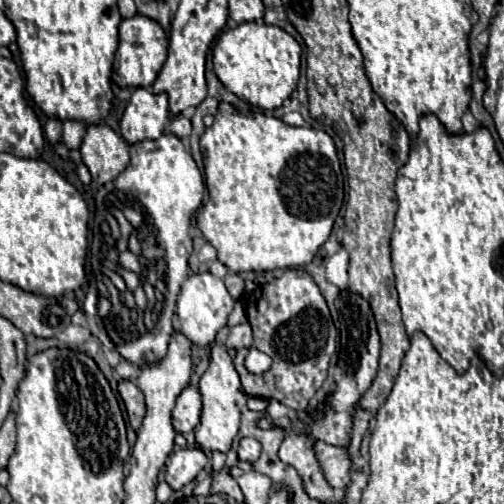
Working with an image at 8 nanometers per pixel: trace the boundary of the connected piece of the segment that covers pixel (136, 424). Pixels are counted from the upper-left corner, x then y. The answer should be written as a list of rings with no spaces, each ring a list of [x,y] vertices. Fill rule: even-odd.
[[[121,381],[119,383],[119,395],[125,401],[129,423],[133,427],[133,431],[139,431],[141,429],[141,423],[143,423],[143,417],[145,417],[145,401],[143,401],[141,391],[137,389],[135,383]]]

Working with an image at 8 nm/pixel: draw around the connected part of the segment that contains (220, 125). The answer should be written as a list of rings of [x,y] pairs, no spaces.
[[[221,103],[219,111],[215,113],[213,125],[209,129],[205,129],[205,133],[201,135],[201,153],[203,153],[205,183],[207,183],[207,191],[209,191],[209,201],[201,207],[201,211],[197,215],[197,225],[203,231],[205,239],[217,249],[221,263],[225,263],[231,271],[241,273],[241,271],[273,271],[273,269],[301,267],[301,265],[307,265],[313,261],[319,247],[329,239],[335,217],[339,215],[339,209],[343,205],[343,175],[341,175],[341,167],[339,167],[337,147],[335,147],[335,141],[325,131],[311,129],[311,127],[291,127],[291,125],[283,123],[281,119],[277,119],[273,115],[265,115],[261,111],[251,113],[251,115],[243,115],[233,105]]]

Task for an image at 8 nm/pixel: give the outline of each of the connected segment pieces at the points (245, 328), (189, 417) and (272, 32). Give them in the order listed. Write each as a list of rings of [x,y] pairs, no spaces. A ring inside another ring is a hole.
[[[241,323],[237,327],[231,327],[227,347],[229,349],[243,349],[243,347],[251,347],[251,341],[253,341],[253,337],[251,337],[249,323]]]
[[[187,387],[177,397],[173,409],[173,427],[177,433],[189,433],[199,425],[201,415],[201,393],[193,387]]]
[[[241,23],[219,35],[213,47],[213,71],[239,99],[273,111],[295,91],[301,69],[301,45],[281,27]]]

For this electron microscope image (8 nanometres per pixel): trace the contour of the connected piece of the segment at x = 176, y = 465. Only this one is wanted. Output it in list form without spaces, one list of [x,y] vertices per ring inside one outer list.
[[[179,449],[169,455],[165,469],[165,483],[179,491],[183,485],[193,481],[199,471],[205,467],[207,455],[201,449]]]

